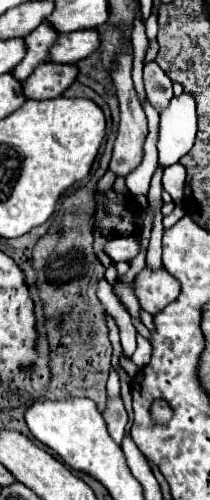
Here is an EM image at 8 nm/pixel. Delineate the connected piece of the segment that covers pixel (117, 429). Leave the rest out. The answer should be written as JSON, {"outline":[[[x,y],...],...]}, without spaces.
{"outline":[[[109,399],[107,401],[105,421],[107,421],[107,427],[111,431],[111,437],[121,445],[121,439],[123,439],[123,433],[125,433],[125,425],[127,425],[127,411],[125,411],[121,399]]]}

